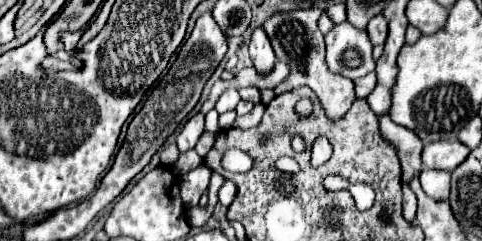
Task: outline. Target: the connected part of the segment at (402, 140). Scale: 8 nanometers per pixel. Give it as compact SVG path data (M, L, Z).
M388 114L380 116L380 132L388 142L396 146L404 170L402 180L410 184L410 180L422 172L422 140L418 140L418 136L414 136L414 132L410 132L408 128L394 124Z

